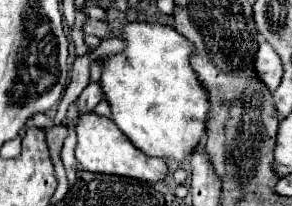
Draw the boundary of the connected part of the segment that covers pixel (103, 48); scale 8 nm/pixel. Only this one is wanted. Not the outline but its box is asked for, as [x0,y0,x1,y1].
[90,37,125,59]

